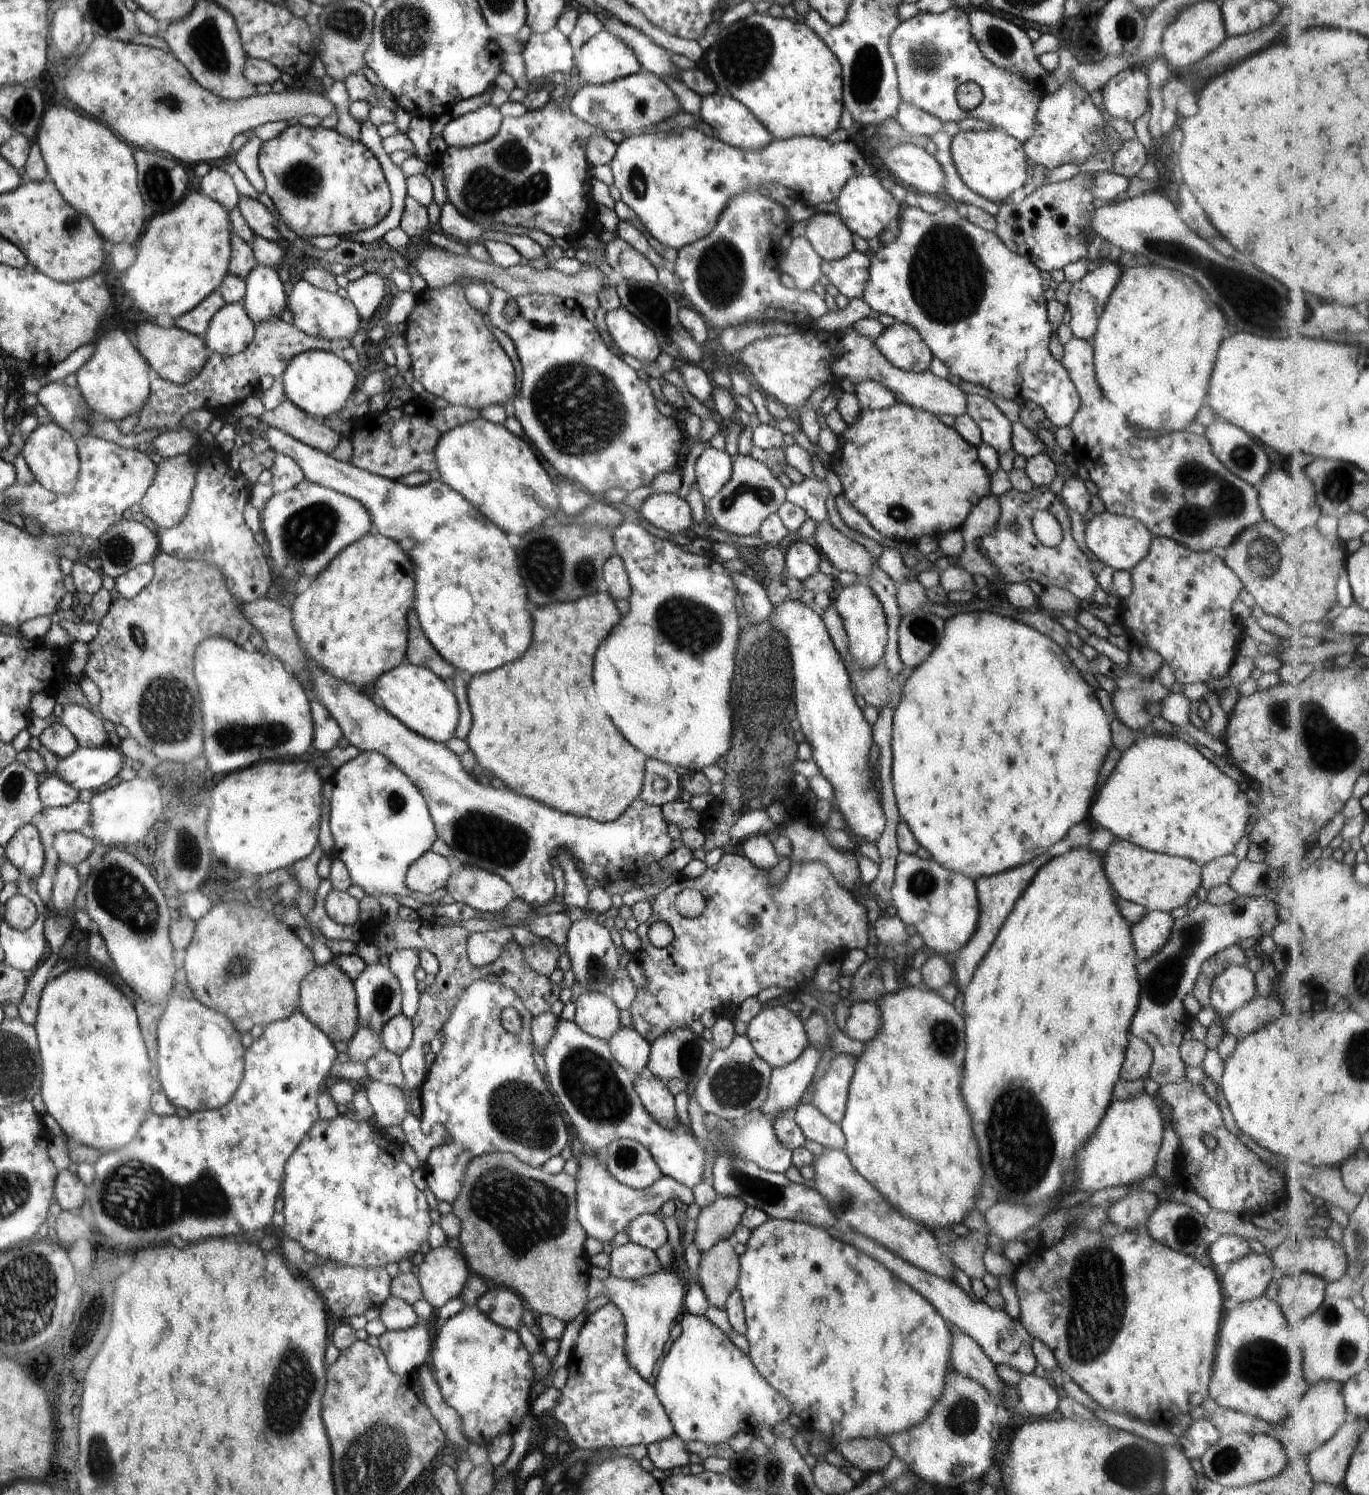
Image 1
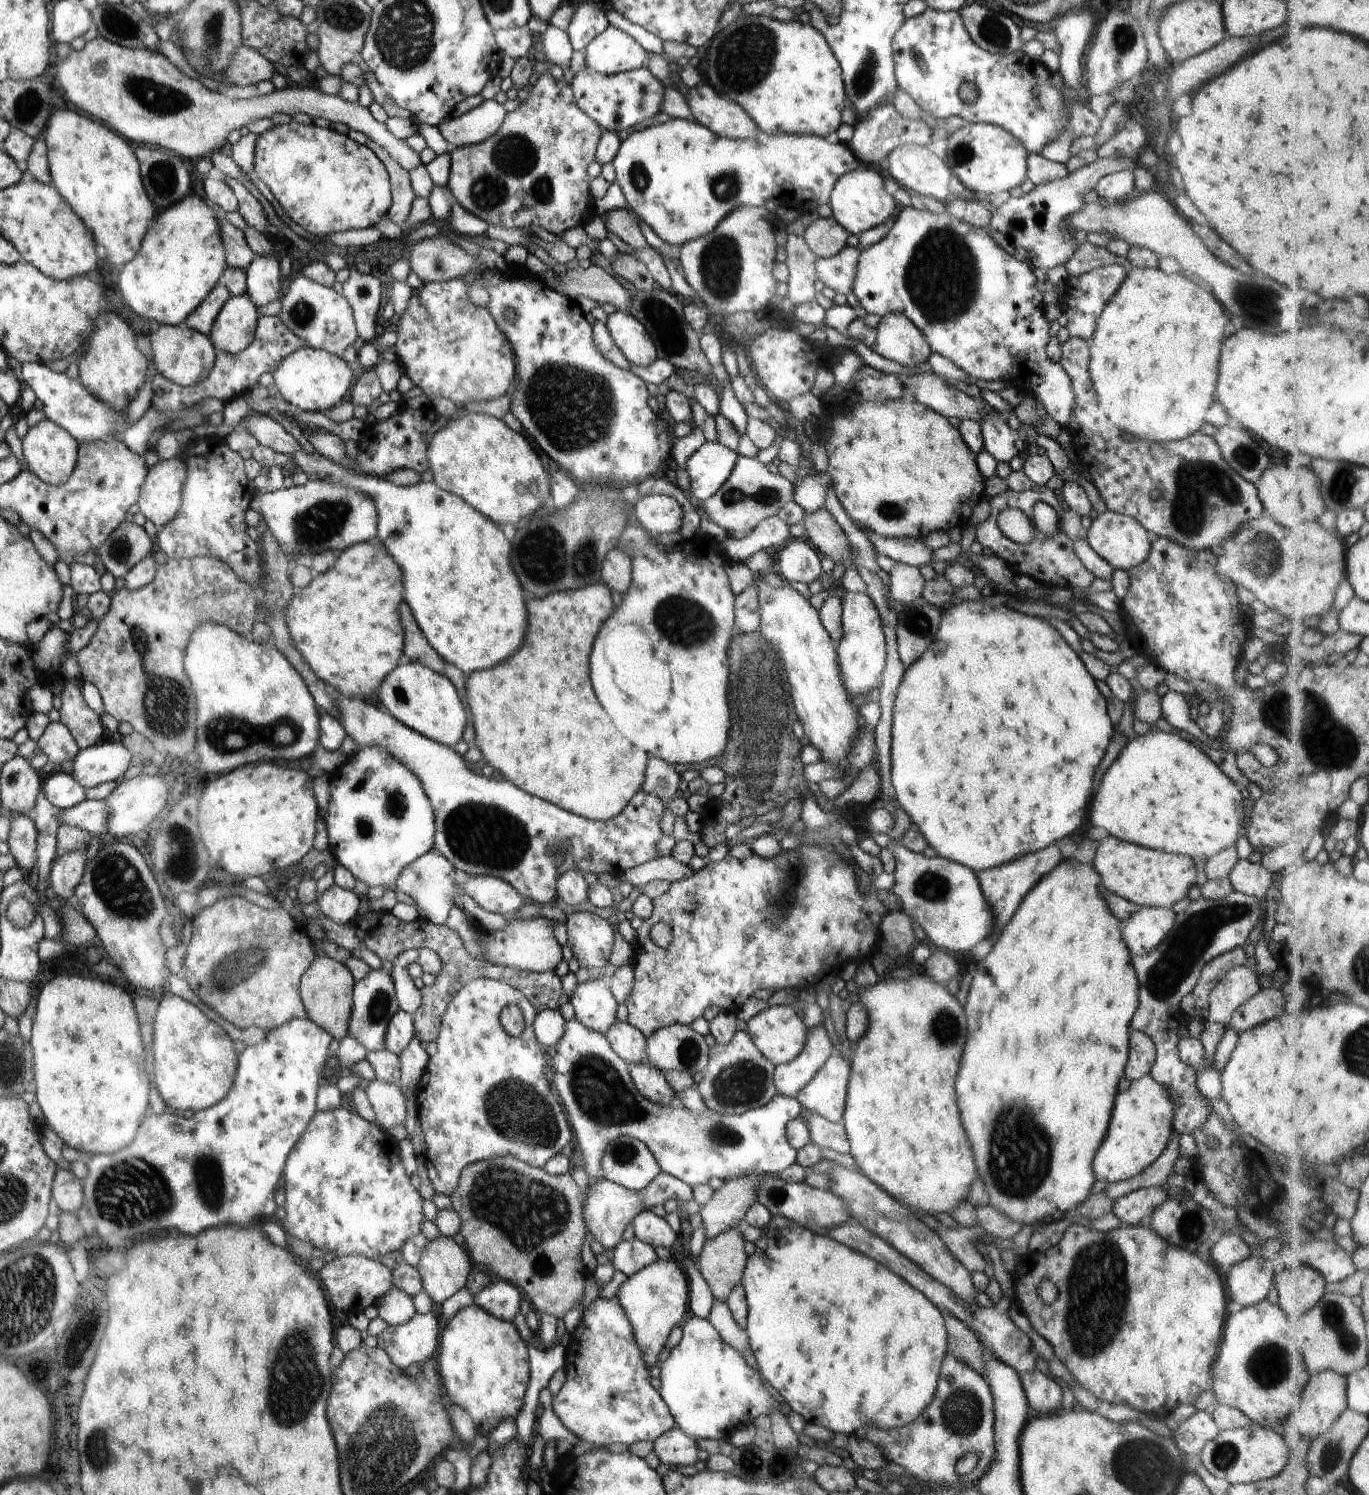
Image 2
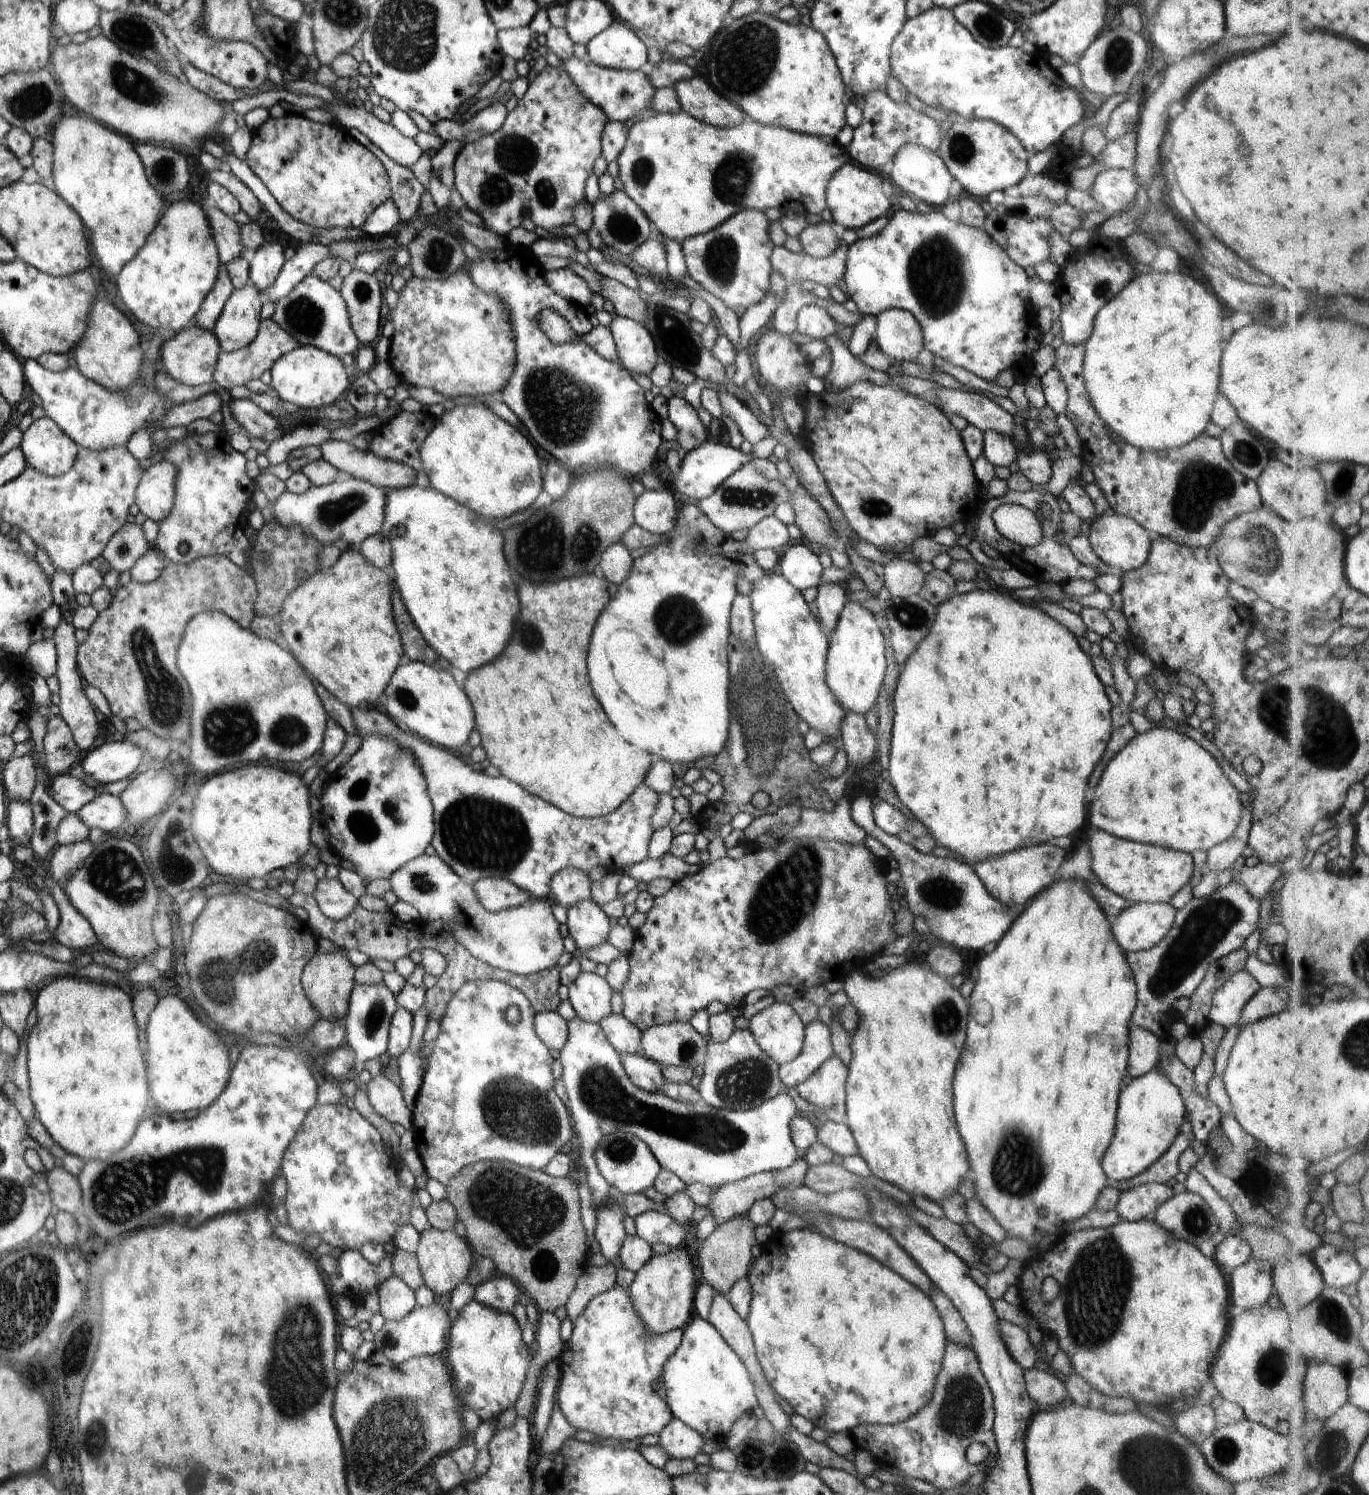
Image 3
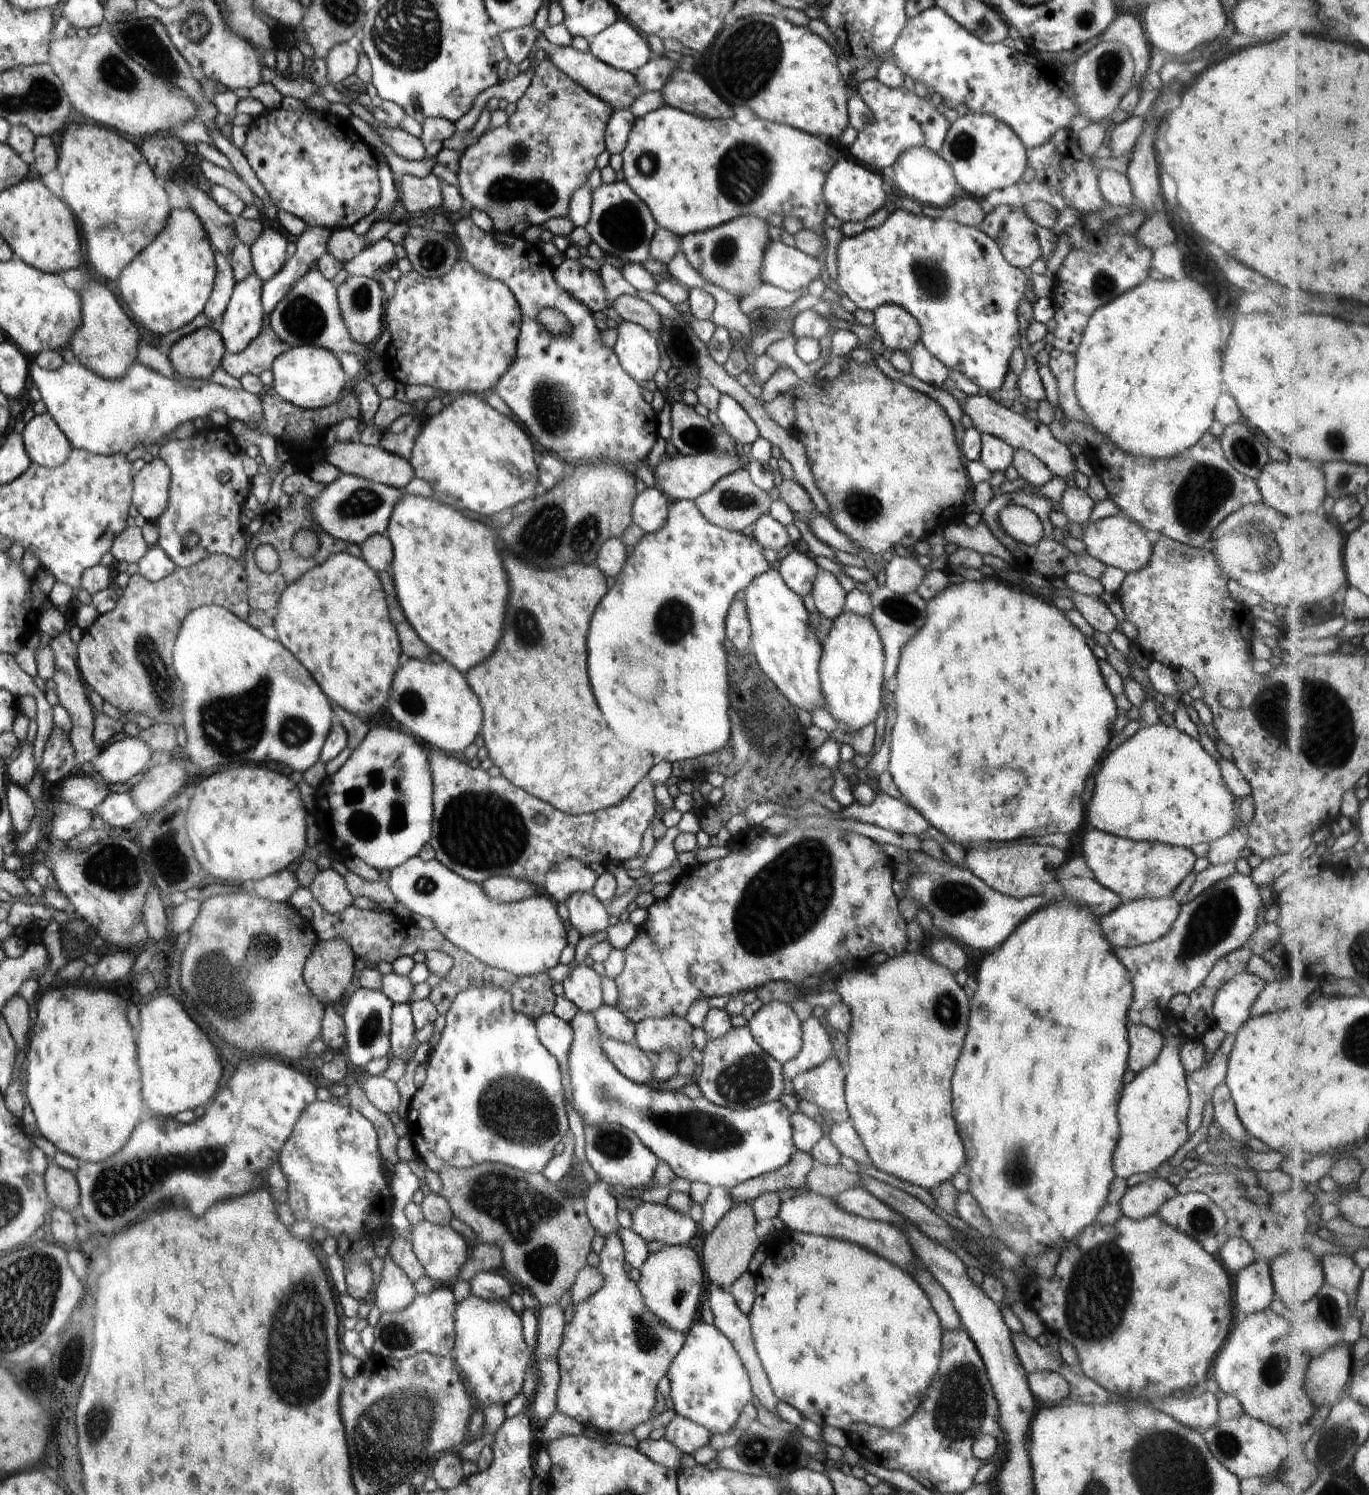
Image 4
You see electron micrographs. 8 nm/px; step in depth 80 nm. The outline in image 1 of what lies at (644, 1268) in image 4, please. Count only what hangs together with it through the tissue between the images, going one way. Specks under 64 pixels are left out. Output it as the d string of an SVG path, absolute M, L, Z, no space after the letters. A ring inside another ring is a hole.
M662 1268L652 1276L638 1280L619 1279L612 1275L608 1275L608 1278L604 1280L598 1280L589 1276L586 1287L589 1301L594 1300L597 1296L608 1296L609 1302L616 1305L616 1308L624 1315L627 1363L645 1381L652 1376L654 1364L662 1356L664 1346L670 1338L670 1330L675 1325L676 1316L684 1304L686 1292L682 1288L684 1288L682 1278L672 1272L670 1268Z

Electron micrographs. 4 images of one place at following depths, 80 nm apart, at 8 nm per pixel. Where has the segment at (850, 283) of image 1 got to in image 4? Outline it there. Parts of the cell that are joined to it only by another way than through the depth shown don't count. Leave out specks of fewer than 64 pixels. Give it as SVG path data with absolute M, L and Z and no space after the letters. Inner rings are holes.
M770 240L761 264L761 282L788 292L805 292L809 284L820 277L822 266L820 259L800 252L795 246Z

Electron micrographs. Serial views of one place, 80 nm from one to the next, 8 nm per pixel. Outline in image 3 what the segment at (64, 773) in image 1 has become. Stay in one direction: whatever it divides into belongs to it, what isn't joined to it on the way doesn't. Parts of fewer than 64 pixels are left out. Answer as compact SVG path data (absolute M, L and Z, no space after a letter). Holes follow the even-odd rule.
M126 740L104 741L81 756L78 761L84 774L101 785L128 778L142 762L144 750Z

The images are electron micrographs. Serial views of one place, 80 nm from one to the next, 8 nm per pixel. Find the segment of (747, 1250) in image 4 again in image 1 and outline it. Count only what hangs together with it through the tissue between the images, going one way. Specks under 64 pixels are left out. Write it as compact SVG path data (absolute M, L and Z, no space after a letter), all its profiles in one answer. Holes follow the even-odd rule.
M734 1238L732 1240L721 1240L701 1256L698 1281L702 1290L704 1290L709 1306L723 1309L728 1296L737 1288L740 1255L734 1251L734 1242Z

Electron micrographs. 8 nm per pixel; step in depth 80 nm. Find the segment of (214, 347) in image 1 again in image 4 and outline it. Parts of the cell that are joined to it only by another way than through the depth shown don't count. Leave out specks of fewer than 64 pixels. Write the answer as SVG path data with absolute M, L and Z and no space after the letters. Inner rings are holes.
M250 274L241 283L236 283L227 309L216 324L218 334L222 337L226 353L241 353L259 334L264 322L261 292L263 282L254 274Z

